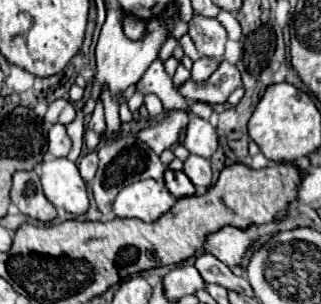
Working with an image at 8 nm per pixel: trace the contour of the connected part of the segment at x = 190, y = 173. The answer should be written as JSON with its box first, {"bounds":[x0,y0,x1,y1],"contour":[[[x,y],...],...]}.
{"bounds":[184,156,212,188],"contour":[[[190,156],[184,162],[184,174],[192,180],[194,186],[204,186],[208,188],[212,184],[212,170],[210,170],[210,160],[202,156]]]}

